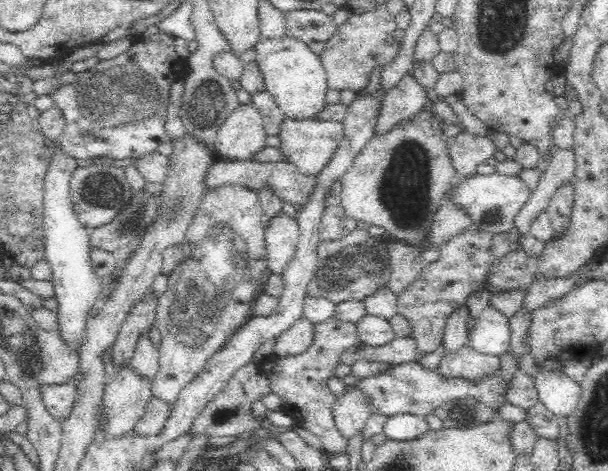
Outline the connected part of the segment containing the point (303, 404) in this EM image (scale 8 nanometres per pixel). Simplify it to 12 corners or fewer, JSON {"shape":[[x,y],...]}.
{"shape":[[314,324],[298,356],[257,361],[283,413],[325,454],[347,452],[326,381],[361,344],[356,324]]}

